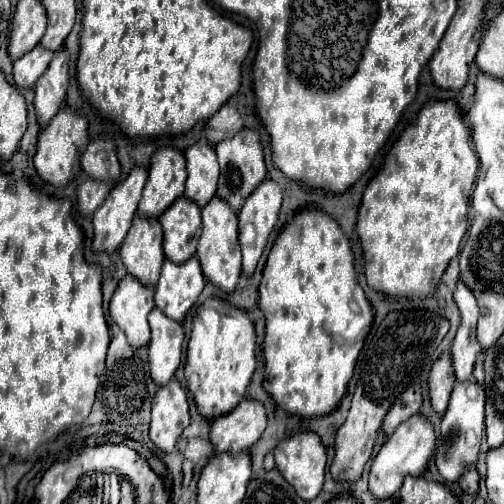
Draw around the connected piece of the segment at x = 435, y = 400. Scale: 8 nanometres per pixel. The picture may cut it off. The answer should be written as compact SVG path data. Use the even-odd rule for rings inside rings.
M442 354L430 370L430 378L428 378L428 386L430 386L430 398L432 398L432 408L436 412L444 412L450 400L450 392L452 386L456 382L456 374L452 368L452 356L450 354Z

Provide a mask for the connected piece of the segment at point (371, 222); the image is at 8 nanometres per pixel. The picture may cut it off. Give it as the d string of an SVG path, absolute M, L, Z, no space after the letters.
M428 100L418 112L416 124L406 126L388 152L382 170L364 190L358 210L358 236L364 248L368 286L388 296L424 298L442 278L448 262L458 254L468 230L468 204L478 172L478 156L472 148L472 132L454 100Z

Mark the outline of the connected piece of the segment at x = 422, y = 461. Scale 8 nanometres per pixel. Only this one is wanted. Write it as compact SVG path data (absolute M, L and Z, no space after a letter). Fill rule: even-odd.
M422 414L412 416L408 422L400 424L396 428L394 434L390 434L384 442L384 446L380 448L380 452L376 454L376 458L372 460L372 468L370 468L370 492L382 500L382 498L390 498L396 496L404 476L412 474L412 476L420 476L424 474L432 454L436 448L436 434L434 428L430 424L430 420Z

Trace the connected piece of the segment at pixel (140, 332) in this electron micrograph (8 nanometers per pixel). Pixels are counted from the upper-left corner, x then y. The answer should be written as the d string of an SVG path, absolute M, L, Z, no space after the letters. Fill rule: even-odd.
M124 276L110 300L110 314L114 322L126 332L132 348L150 342L148 312L154 308L154 288L140 286L134 276Z

